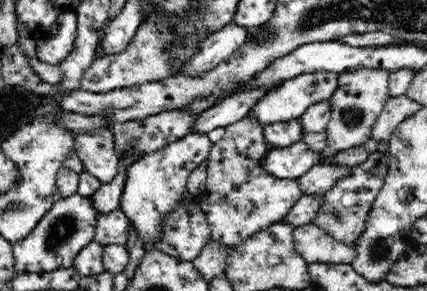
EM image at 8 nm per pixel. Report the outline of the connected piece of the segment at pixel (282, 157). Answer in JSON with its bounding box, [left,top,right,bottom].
[261,140,320,180]

